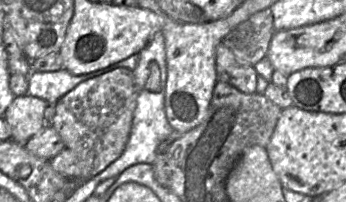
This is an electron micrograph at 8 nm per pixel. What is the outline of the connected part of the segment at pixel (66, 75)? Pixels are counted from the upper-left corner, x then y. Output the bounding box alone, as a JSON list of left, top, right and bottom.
[27,53,139,104]

